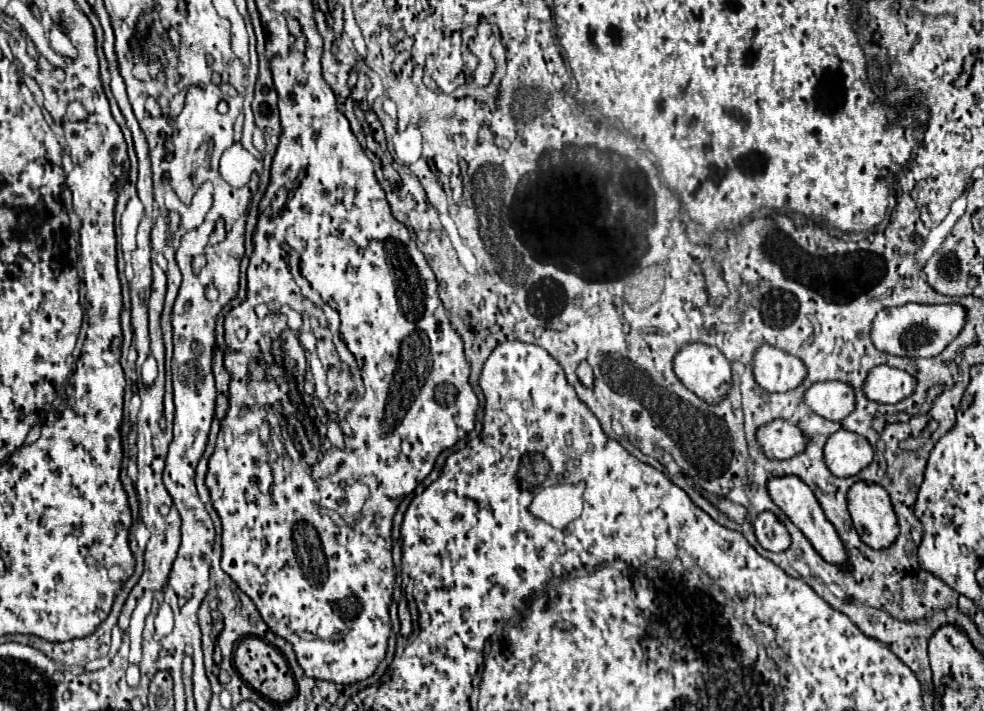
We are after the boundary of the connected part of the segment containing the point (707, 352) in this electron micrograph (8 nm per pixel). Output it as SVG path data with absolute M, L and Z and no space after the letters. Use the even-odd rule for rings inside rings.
M685 344L673 358L673 370L691 392L709 404L719 402L731 388L731 366L717 346Z

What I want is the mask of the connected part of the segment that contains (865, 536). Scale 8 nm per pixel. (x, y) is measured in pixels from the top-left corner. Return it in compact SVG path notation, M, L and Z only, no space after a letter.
M861 480L851 486L847 500L855 530L867 546L881 550L893 544L899 536L899 524L883 486Z

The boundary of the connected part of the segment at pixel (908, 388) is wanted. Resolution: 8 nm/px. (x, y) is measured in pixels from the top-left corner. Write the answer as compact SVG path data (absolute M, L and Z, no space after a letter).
M877 366L869 372L863 384L863 392L869 400L879 404L897 404L911 396L915 390L915 378L899 368Z

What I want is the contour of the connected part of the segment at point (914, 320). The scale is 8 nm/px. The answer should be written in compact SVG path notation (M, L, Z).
M903 304L897 308L883 308L873 320L869 332L873 346L881 352L903 358L931 358L945 350L945 346L961 332L965 324L965 310L959 304Z

